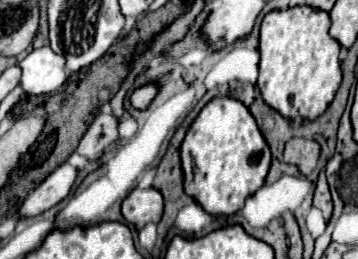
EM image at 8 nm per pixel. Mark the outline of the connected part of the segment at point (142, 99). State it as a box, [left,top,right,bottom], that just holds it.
[132,84,156,110]

